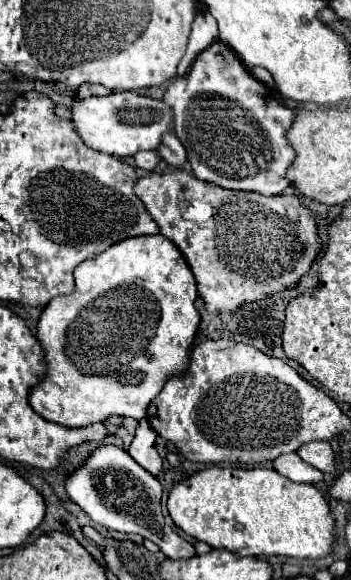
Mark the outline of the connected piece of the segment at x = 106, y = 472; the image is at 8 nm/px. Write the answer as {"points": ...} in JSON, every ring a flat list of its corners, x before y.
{"points":[[114,444,96,446,90,456,74,468,66,480,64,488,72,502,76,502,96,524,124,534,140,534,142,538,152,540,164,552,166,558,190,558,196,554,194,546,172,530,164,530,164,516,160,510,162,486,148,474,136,460]]}

